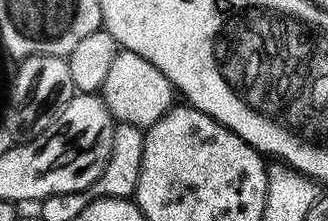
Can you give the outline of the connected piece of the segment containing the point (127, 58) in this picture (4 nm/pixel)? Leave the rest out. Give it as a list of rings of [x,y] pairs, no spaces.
[[[123,49],[116,55],[113,65],[110,65],[100,95],[113,120],[139,129],[152,127],[174,103],[174,88],[168,78],[140,54]]]

